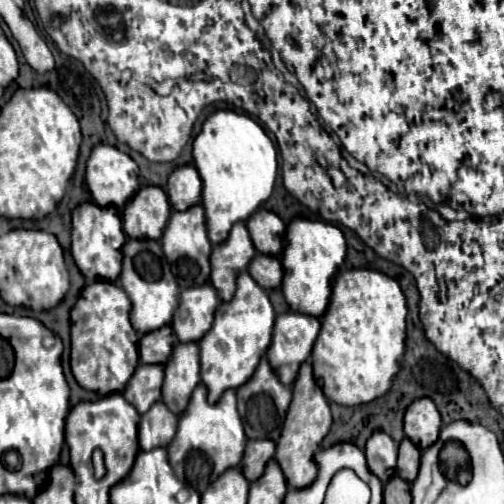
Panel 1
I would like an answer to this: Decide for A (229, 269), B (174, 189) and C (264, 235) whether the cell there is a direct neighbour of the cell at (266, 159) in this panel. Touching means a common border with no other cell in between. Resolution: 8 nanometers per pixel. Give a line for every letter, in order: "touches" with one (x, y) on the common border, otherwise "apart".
A: touches (229, 232)
B: touches (201, 179)
C: touches (253, 214)

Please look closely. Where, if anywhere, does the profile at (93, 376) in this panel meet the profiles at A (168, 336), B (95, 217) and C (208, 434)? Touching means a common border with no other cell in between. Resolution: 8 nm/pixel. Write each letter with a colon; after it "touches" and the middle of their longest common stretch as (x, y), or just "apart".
A: touches (138, 349)
B: touches (103, 280)
C: apart

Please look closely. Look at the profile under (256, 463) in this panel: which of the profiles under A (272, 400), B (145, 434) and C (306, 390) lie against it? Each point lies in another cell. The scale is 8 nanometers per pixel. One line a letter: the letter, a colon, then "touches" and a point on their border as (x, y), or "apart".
A: touches (262, 438)
B: apart
C: touches (275, 449)

